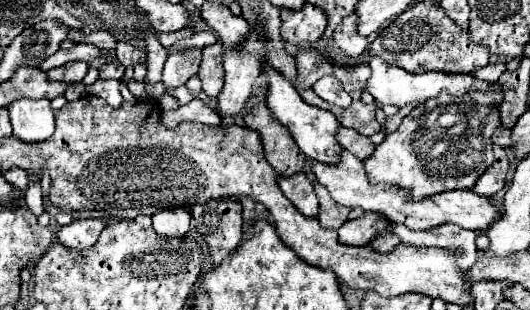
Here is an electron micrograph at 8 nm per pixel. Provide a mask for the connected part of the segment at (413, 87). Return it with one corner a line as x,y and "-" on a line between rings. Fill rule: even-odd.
373,57
369,61
369,67
371,67
371,77
367,79
367,85
365,85
365,91
369,91
373,97
375,97
375,103
379,103
381,107
383,105
397,105
397,107
405,107
407,103
413,103
413,101
427,101
431,97
437,97
443,89
447,89
451,95
465,95
471,87
479,89
479,91
495,91
499,89
497,83
487,83
487,81
481,81
481,79
475,79
471,75
465,75
465,73
459,73
459,75
453,75
453,73
437,73
437,71
431,71
431,73
419,73
419,75
413,75
401,67
395,67
395,65
389,65
377,57

